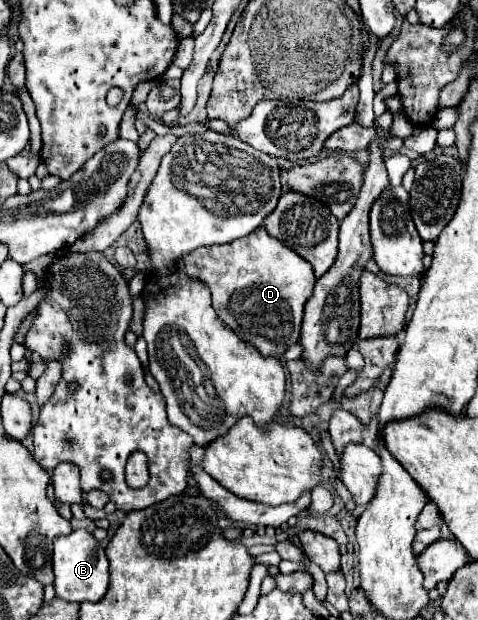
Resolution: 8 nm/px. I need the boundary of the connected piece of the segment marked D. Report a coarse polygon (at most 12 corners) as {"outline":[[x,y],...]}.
{"outline":[[262,226],[178,268],[262,356],[298,342],[316,276]]}

